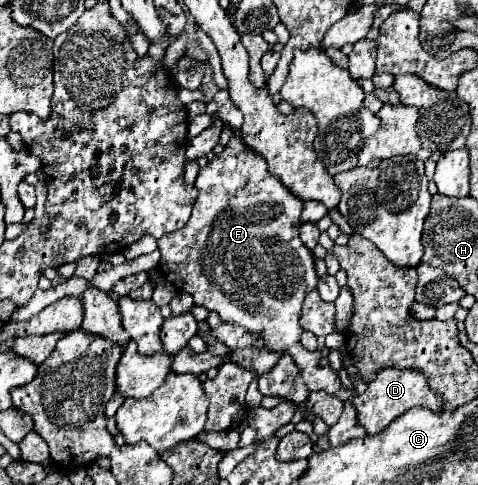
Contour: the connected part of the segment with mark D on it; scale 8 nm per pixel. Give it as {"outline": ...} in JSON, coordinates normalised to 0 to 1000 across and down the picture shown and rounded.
{"outline":[[[795,759],[787,767],[787,779],[770,788],[770,800],[762,812],[741,821],[741,837],[749,845],[753,874],[770,887],[770,895],[799,891],[824,862],[854,849],[866,837],[891,837],[908,849],[925,845],[925,821],[895,796],[895,779],[866,759],[833,763],[833,759]]]}

